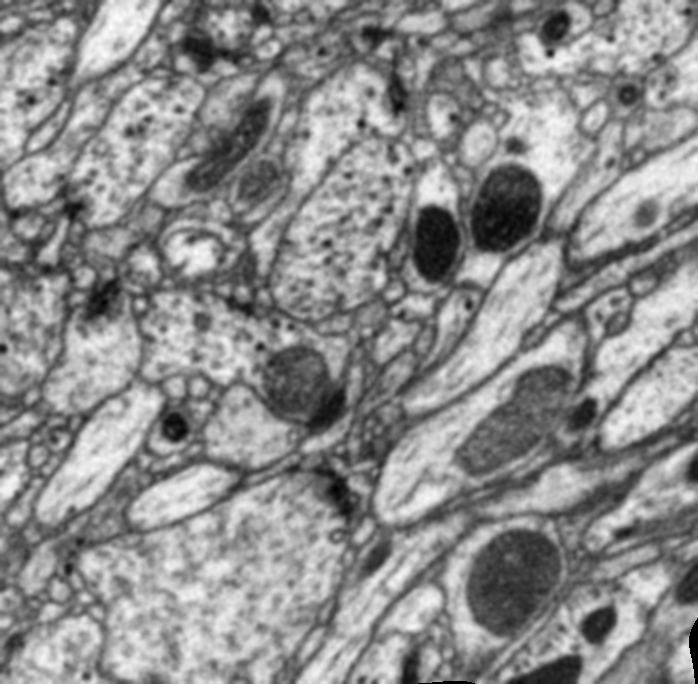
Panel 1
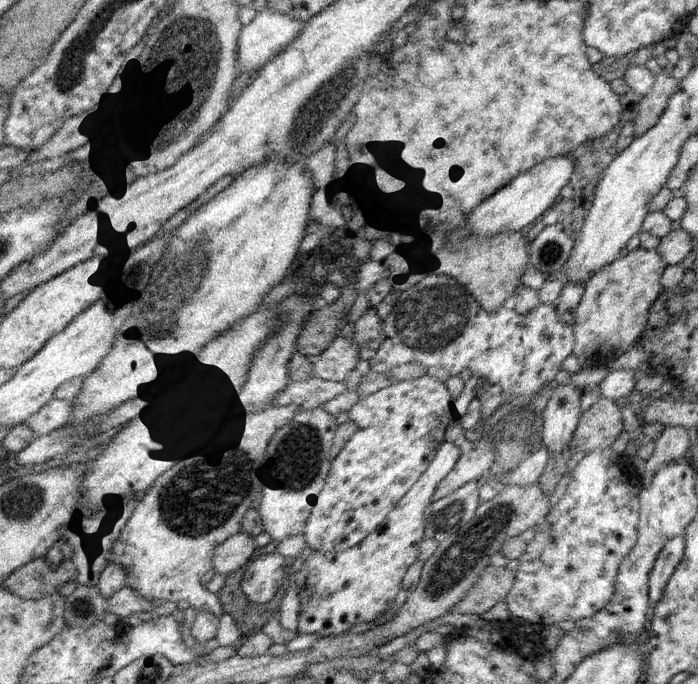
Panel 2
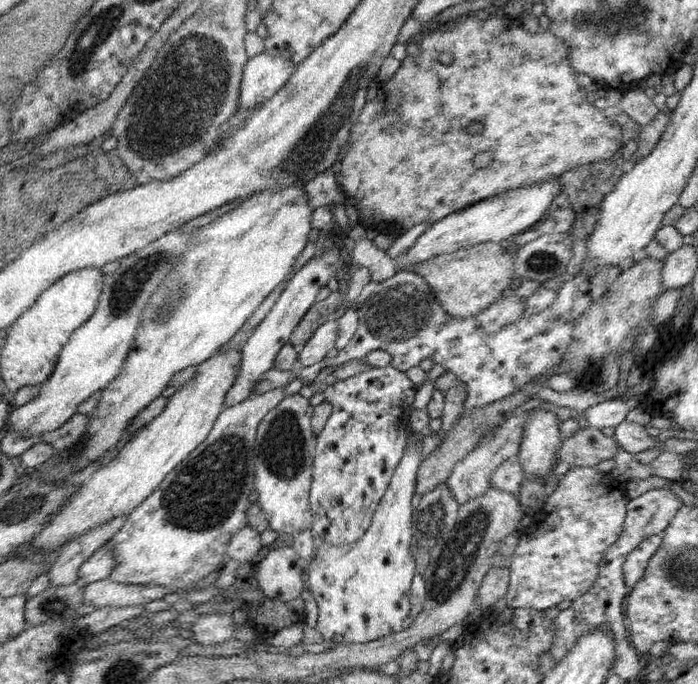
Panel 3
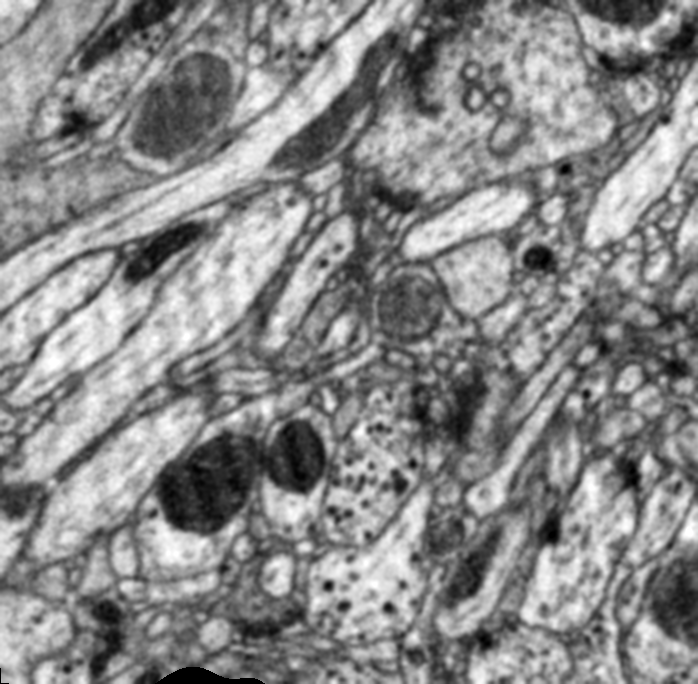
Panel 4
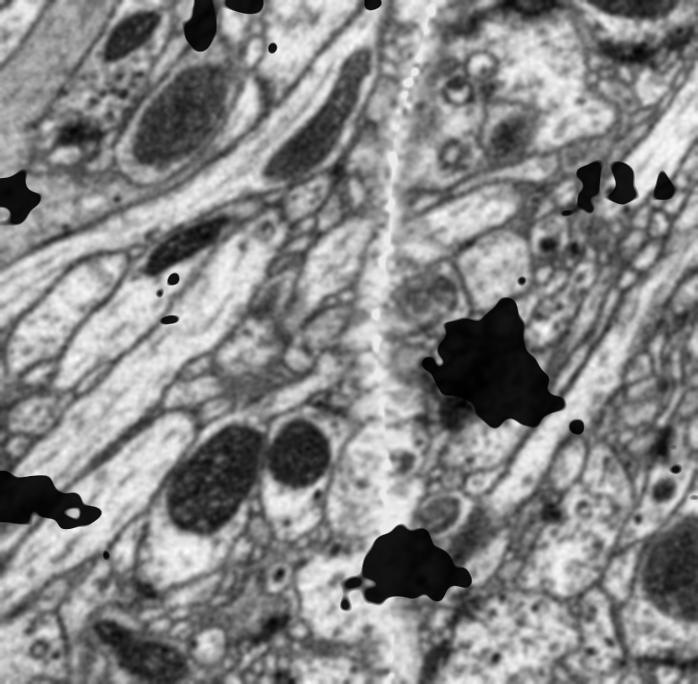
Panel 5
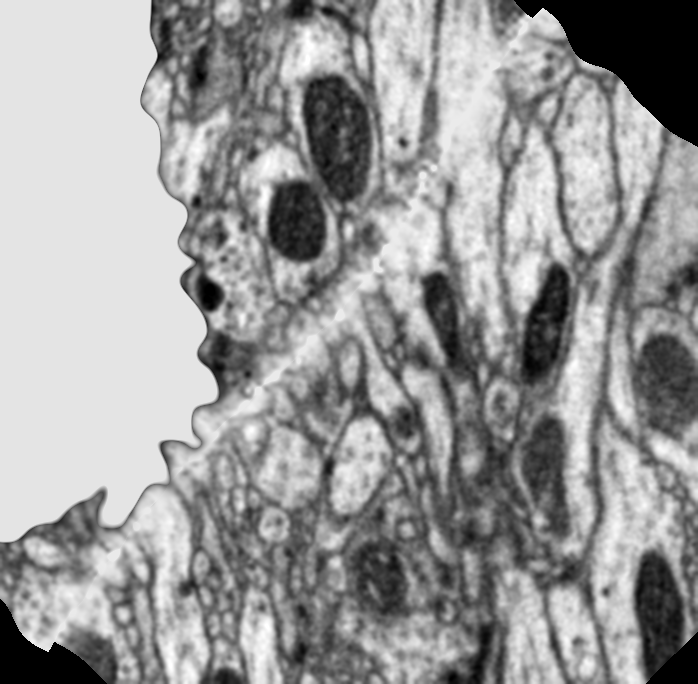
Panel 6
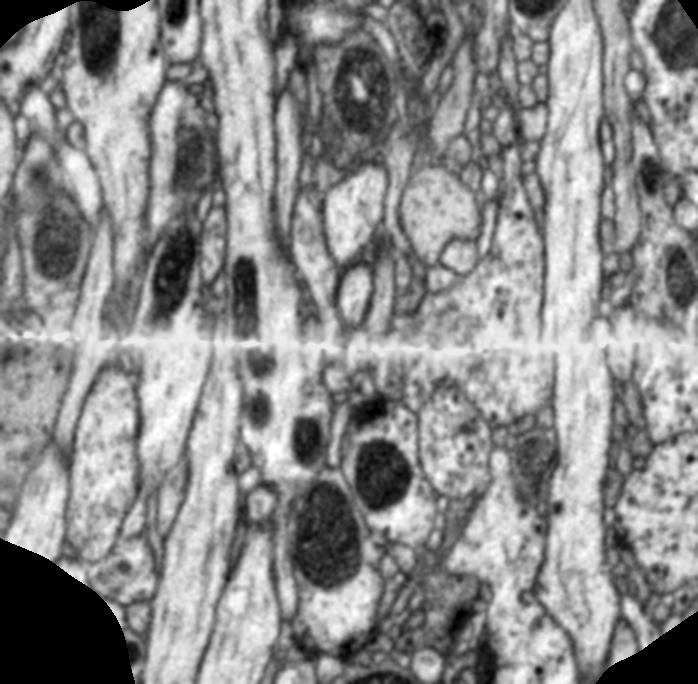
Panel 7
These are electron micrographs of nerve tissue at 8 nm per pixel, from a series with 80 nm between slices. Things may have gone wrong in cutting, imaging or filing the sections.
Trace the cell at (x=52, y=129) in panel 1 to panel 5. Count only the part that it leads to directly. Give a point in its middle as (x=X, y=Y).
(x=619, y=578)

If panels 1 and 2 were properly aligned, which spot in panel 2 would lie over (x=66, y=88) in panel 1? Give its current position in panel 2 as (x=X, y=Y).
(x=655, y=612)

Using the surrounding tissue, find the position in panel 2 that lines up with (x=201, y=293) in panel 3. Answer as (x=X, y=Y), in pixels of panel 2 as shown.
(x=194, y=290)

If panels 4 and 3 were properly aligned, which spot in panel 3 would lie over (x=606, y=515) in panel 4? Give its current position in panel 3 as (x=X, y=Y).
(x=595, y=512)

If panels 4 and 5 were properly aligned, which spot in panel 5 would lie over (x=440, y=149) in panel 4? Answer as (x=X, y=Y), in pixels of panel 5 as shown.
(x=431, y=143)

